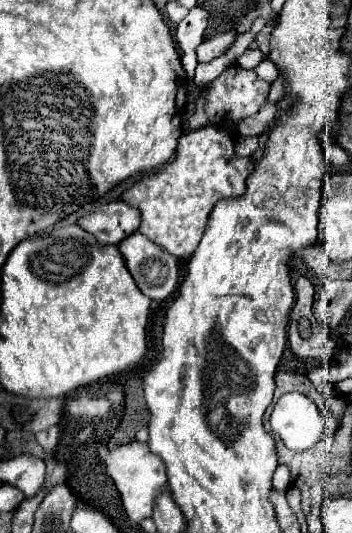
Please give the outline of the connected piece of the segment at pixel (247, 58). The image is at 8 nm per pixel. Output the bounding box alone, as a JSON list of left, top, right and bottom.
[237,50,261,70]

